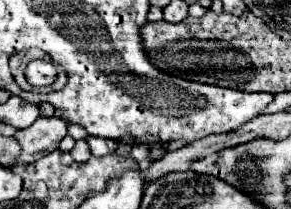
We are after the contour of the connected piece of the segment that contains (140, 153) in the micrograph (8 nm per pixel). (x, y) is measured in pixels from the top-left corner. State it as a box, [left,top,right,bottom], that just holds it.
[131,144,153,165]

